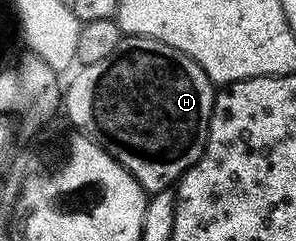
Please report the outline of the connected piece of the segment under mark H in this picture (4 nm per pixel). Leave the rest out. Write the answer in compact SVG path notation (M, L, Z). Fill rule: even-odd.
M127 36L117 44L117 52L78 72L62 91L62 113L67 113L68 120L82 137L92 138L117 164L125 167L148 195L172 189L183 173L201 160L207 147L207 129L217 86L197 60L161 40Z

